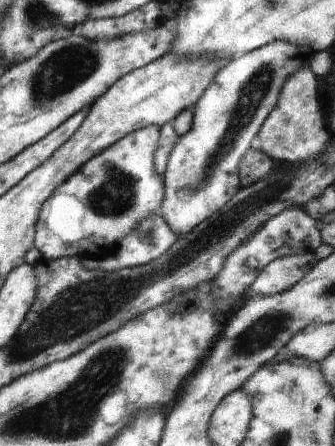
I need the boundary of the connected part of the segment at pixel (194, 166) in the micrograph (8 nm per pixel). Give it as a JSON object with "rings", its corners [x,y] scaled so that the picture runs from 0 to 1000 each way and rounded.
{"rings":[[[821,90],[818,94],[782,101],[755,114],[728,119],[725,123],[684,135],[684,141],[675,148],[666,148],[642,166],[624,195],[618,195],[606,206],[606,213],[594,220],[594,226],[579,235],[579,269],[570,289],[558,294],[552,303],[537,305],[537,314],[516,327],[501,352],[499,379],[487,392],[490,444],[466,478],[504,502],[504,509],[519,518],[525,534],[558,527],[567,518],[576,518],[600,498],[609,498],[612,491],[627,489],[645,473],[654,473],[654,469],[660,469],[666,460],[672,460],[678,451],[684,451],[719,424],[713,381],[722,370],[728,348],[737,343],[737,336],[761,330],[761,316],[770,298],[776,296],[779,283],[797,267],[797,260],[827,235],[830,217],[851,179],[869,166],[878,166],[878,159],[890,157],[896,150],[922,148],[922,123],[934,123],[934,119],[940,119],[940,114],[922,110],[916,101],[890,103],[887,99],[860,92]]]}

